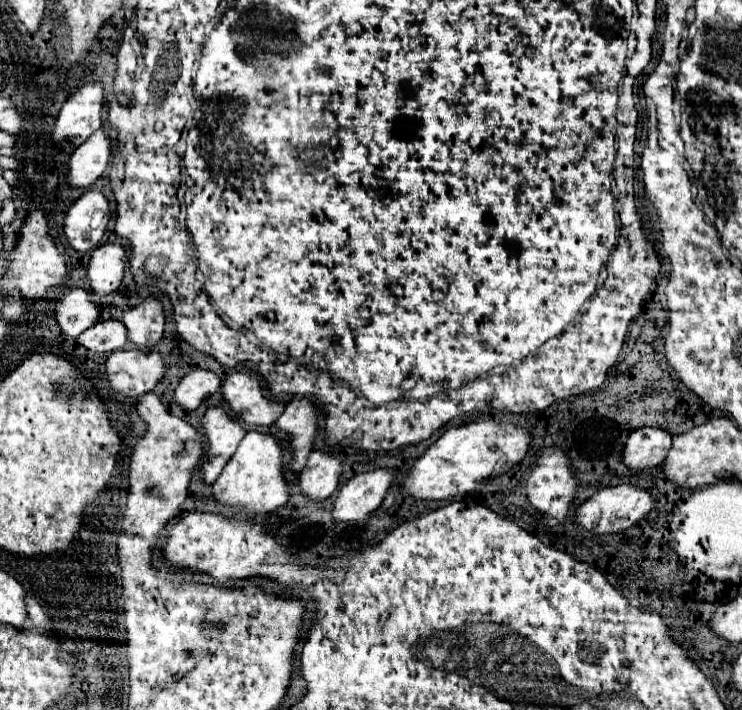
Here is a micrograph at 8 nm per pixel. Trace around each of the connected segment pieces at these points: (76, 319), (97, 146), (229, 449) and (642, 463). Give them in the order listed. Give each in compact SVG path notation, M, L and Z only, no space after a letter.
M75 288L57 300L55 320L65 336L77 338L99 320L99 312L101 308L89 300L89 292Z
M103 130L93 132L69 158L65 166L67 184L87 190L109 166L111 142Z
M209 408L203 416L203 430L207 436L205 462L201 466L201 476L205 484L213 484L221 474L223 466L229 462L231 454L237 450L245 436L239 422L231 420L221 408Z
M659 428L635 430L621 452L621 462L631 470L653 468L663 460L663 454L671 448L671 434Z

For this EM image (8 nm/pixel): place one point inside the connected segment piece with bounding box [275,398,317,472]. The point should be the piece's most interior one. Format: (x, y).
(299, 420)

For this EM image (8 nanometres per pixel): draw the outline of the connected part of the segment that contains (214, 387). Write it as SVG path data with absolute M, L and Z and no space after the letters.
M193 370L185 374L177 386L177 404L183 410L199 408L211 394L219 392L221 380L211 370Z

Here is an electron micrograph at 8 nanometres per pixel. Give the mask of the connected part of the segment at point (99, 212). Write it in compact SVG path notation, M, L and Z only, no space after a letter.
M87 190L65 214L63 232L67 242L77 252L89 252L97 248L107 232L111 218L109 202L99 190Z

